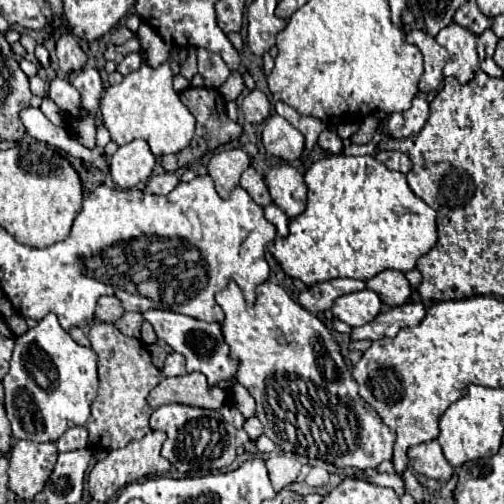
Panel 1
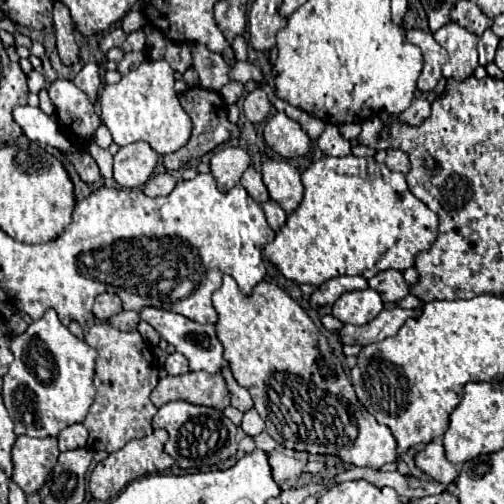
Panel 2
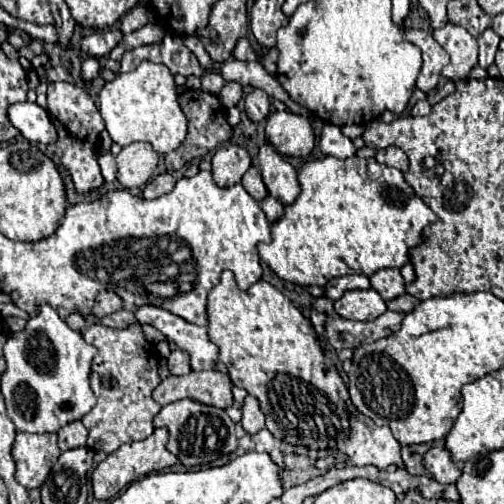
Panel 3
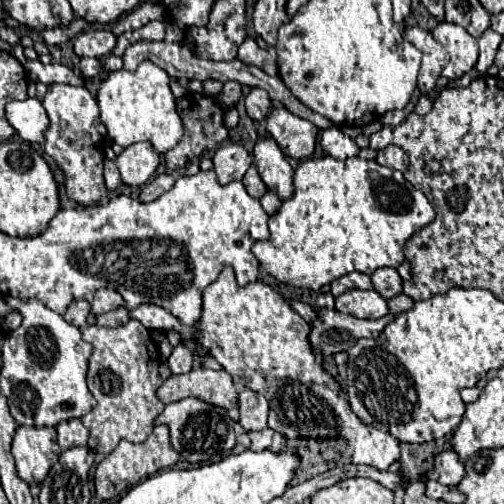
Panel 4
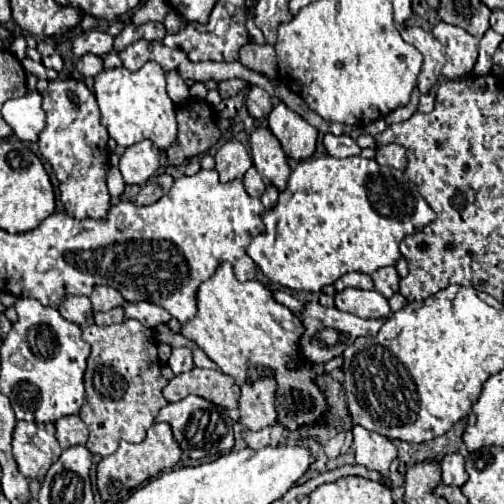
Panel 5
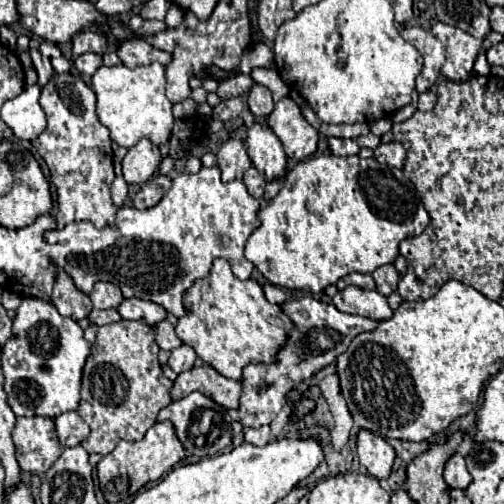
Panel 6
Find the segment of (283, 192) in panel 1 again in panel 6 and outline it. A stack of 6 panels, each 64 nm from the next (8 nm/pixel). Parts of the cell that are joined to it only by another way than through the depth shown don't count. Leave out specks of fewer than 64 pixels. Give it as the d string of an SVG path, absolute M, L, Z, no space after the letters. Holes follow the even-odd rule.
M254 122L248 130L246 148L256 170L270 182L286 174L286 154L278 136L268 124Z

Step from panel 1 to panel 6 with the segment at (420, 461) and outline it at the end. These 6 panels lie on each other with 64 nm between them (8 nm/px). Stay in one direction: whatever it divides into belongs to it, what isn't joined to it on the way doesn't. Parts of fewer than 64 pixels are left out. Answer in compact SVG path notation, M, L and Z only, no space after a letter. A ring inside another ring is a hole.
M454 454L444 468L444 480L450 488L458 488L458 490L466 490L468 484L472 482L472 476L466 468L466 462L460 454Z

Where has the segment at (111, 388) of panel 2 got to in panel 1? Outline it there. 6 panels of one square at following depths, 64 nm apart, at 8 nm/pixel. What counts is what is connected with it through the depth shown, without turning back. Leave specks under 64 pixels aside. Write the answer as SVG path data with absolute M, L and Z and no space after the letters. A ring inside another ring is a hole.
M96 322L90 328L88 340L92 344L92 350L98 354L98 380L100 380L100 388L98 388L98 396L92 402L92 414L88 418L88 434L90 434L90 448L94 450L118 450L124 448L130 440L142 438L150 432L150 416L152 416L152 408L148 404L148 394L150 390L162 380L162 372L152 364L150 352L146 348L146 344L138 338L130 338L124 336L114 324L106 324L106 322Z

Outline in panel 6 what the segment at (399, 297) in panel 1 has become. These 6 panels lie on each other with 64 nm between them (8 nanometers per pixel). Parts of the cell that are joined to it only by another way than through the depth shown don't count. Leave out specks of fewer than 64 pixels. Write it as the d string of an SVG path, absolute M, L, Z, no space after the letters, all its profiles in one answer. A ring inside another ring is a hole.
M384 264L380 268L376 268L376 272L372 272L372 278L376 280L376 290L384 296L392 294L398 286L398 280L400 280L400 274L396 272L396 268L392 264Z

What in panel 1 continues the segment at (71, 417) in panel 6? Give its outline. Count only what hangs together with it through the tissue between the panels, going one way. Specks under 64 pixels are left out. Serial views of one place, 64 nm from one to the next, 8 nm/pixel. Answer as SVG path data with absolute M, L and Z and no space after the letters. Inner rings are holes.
M72 426L68 428L58 440L56 440L58 452L70 452L70 450L78 450L78 448L86 448L88 446L88 432L84 426Z

